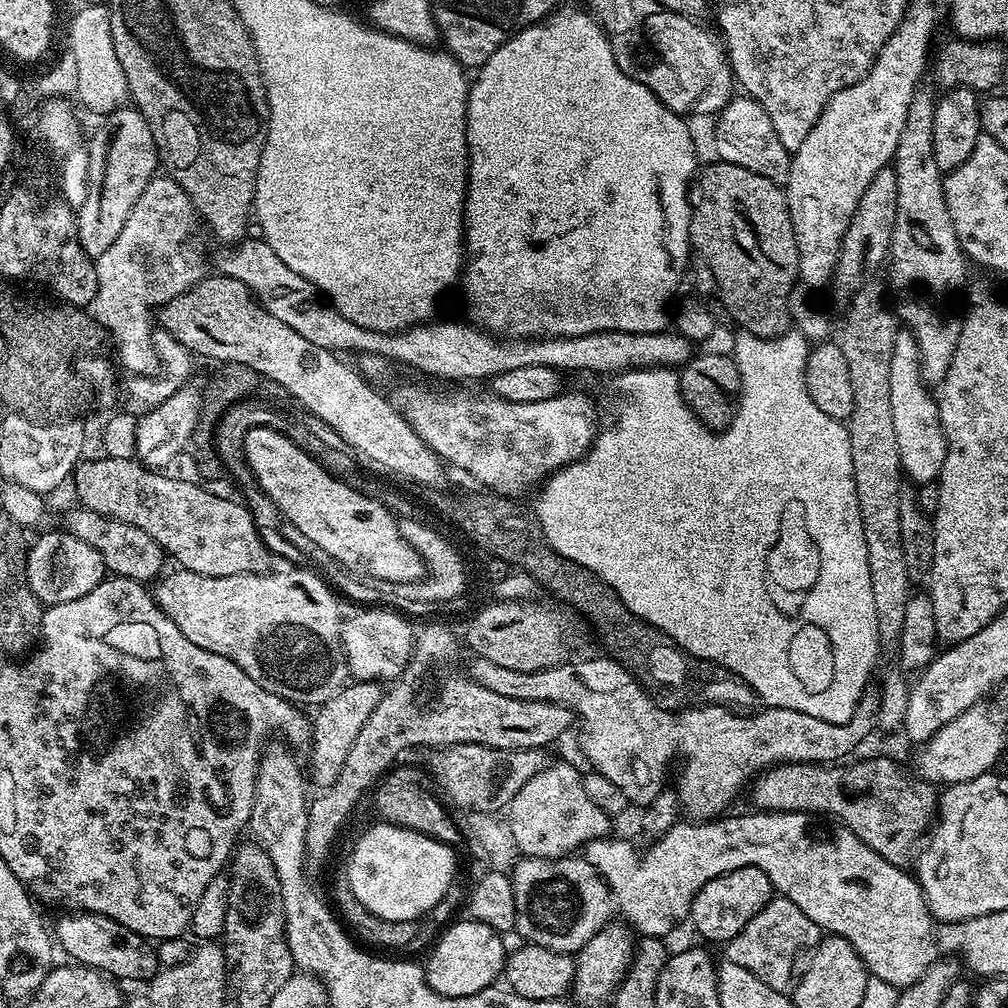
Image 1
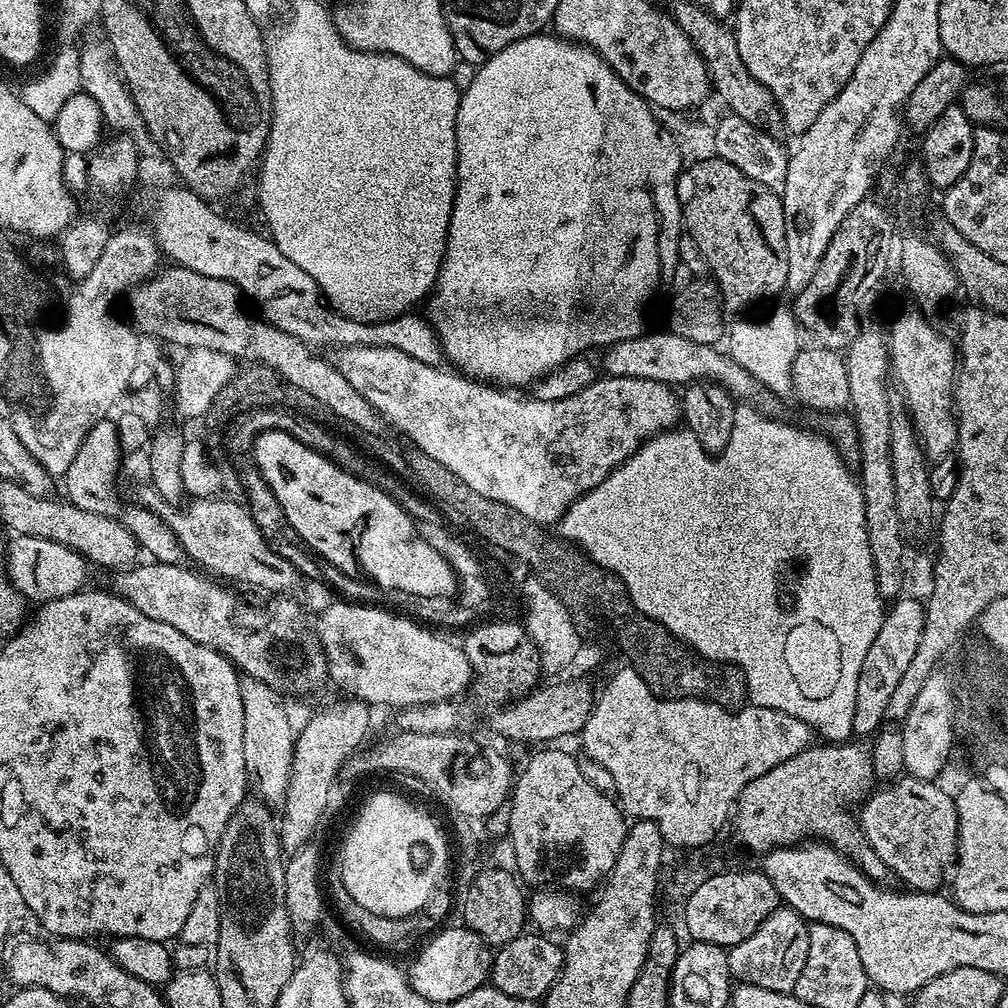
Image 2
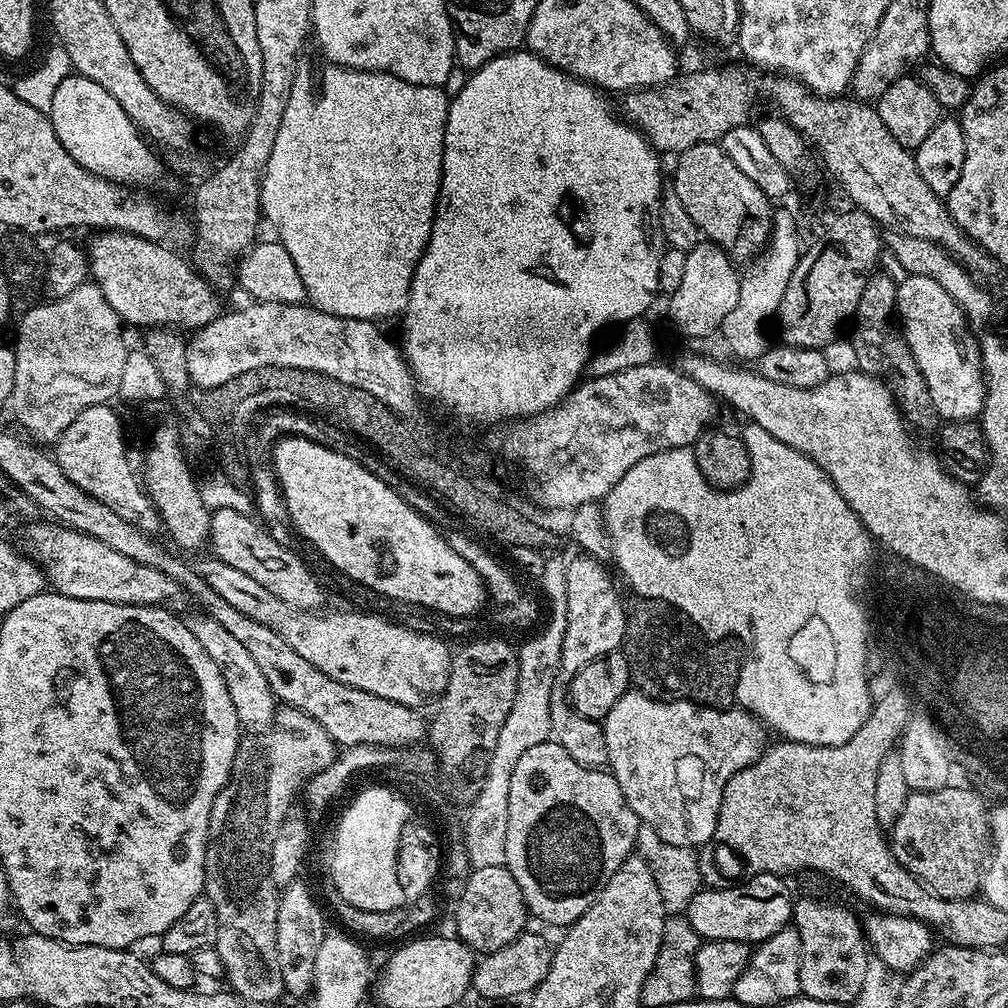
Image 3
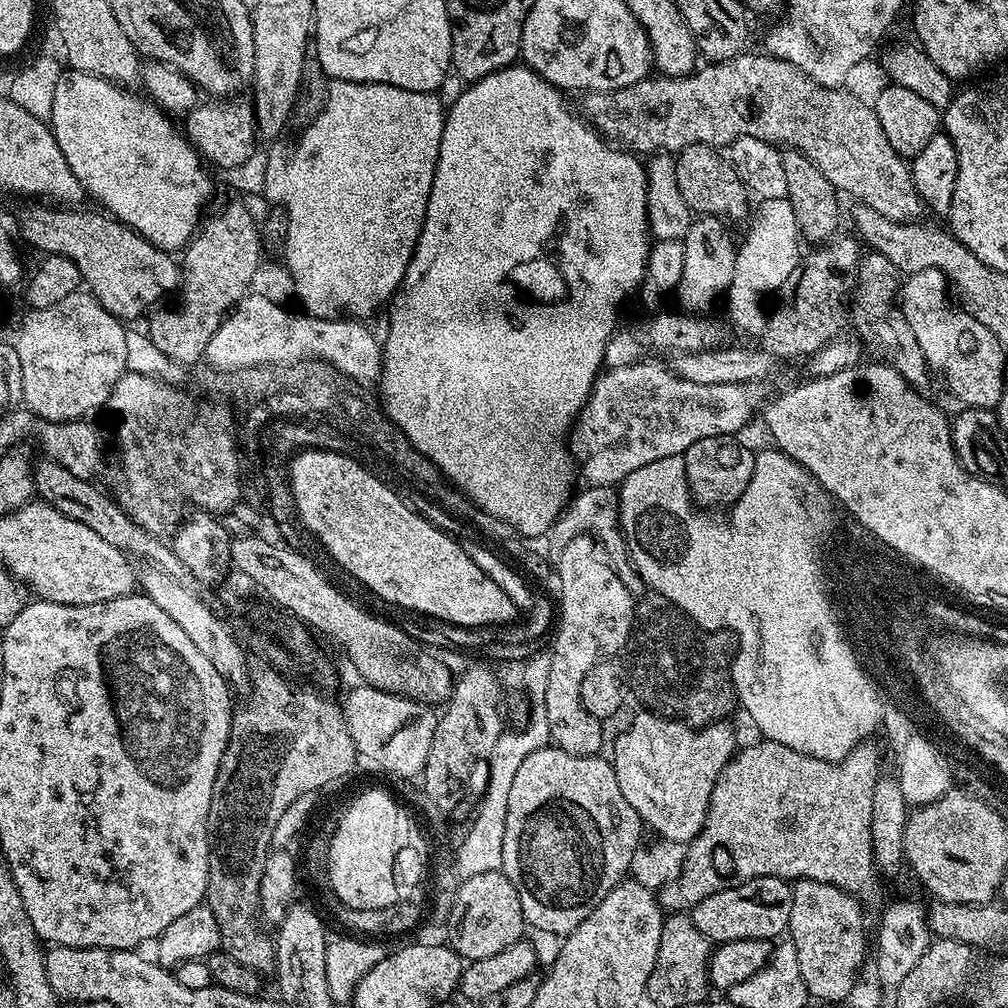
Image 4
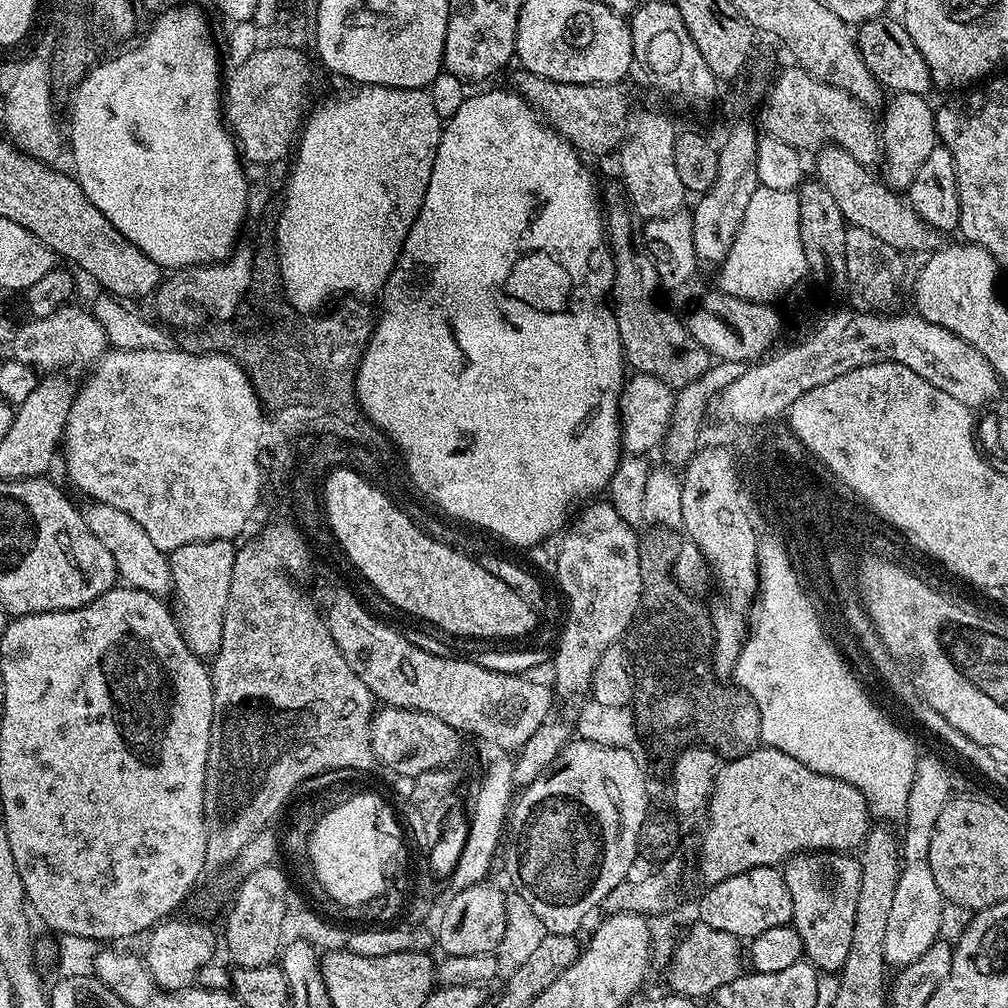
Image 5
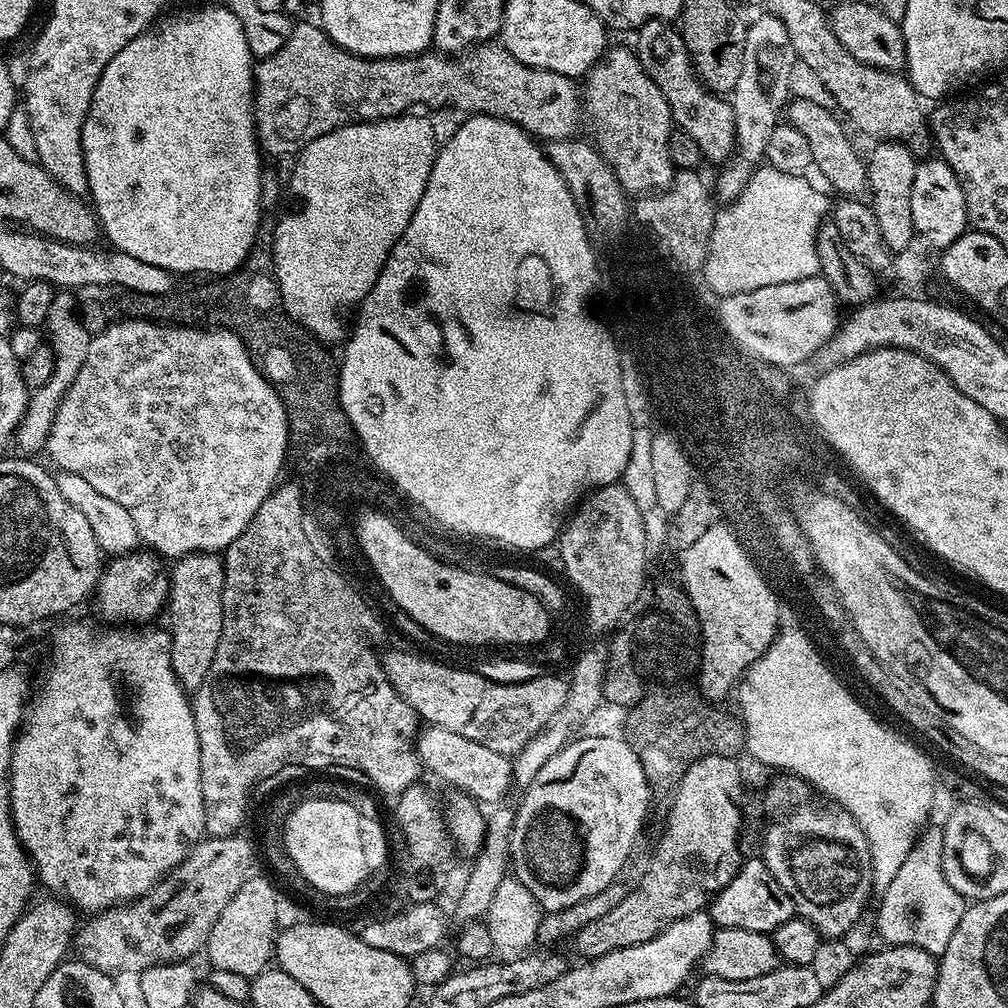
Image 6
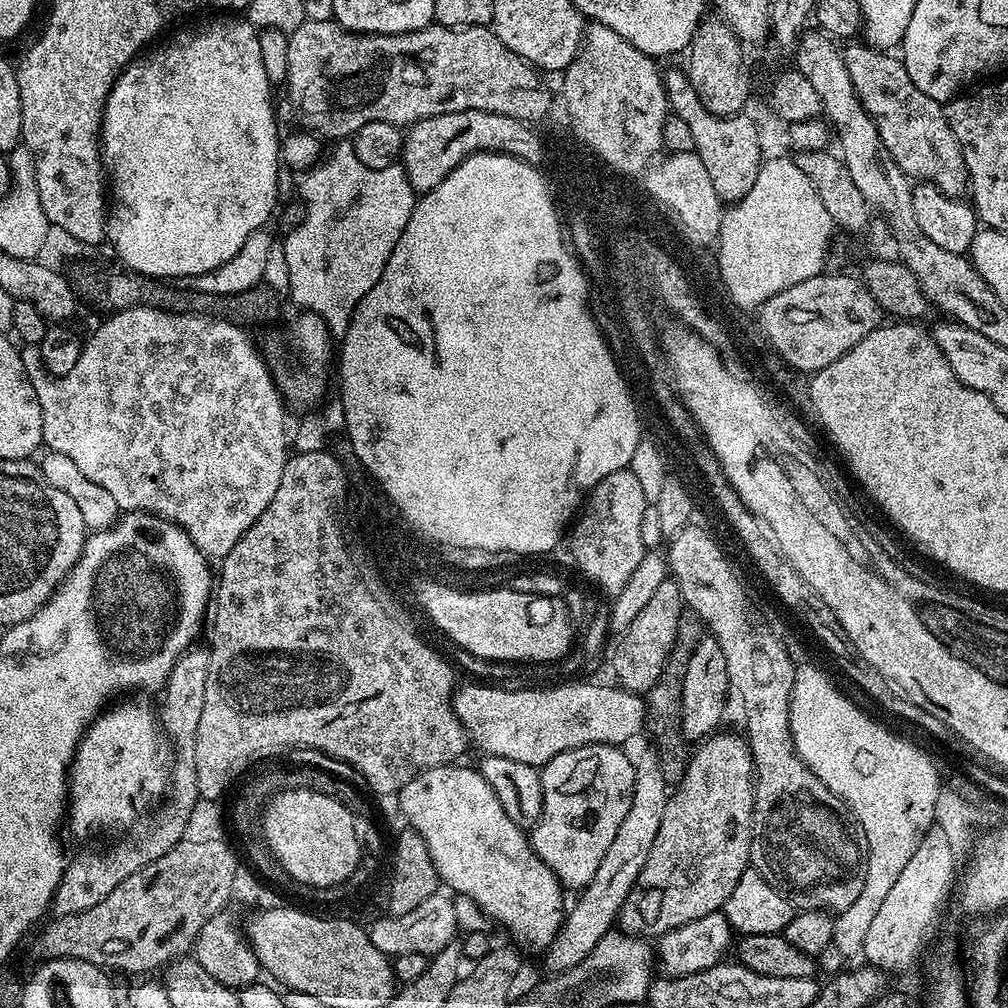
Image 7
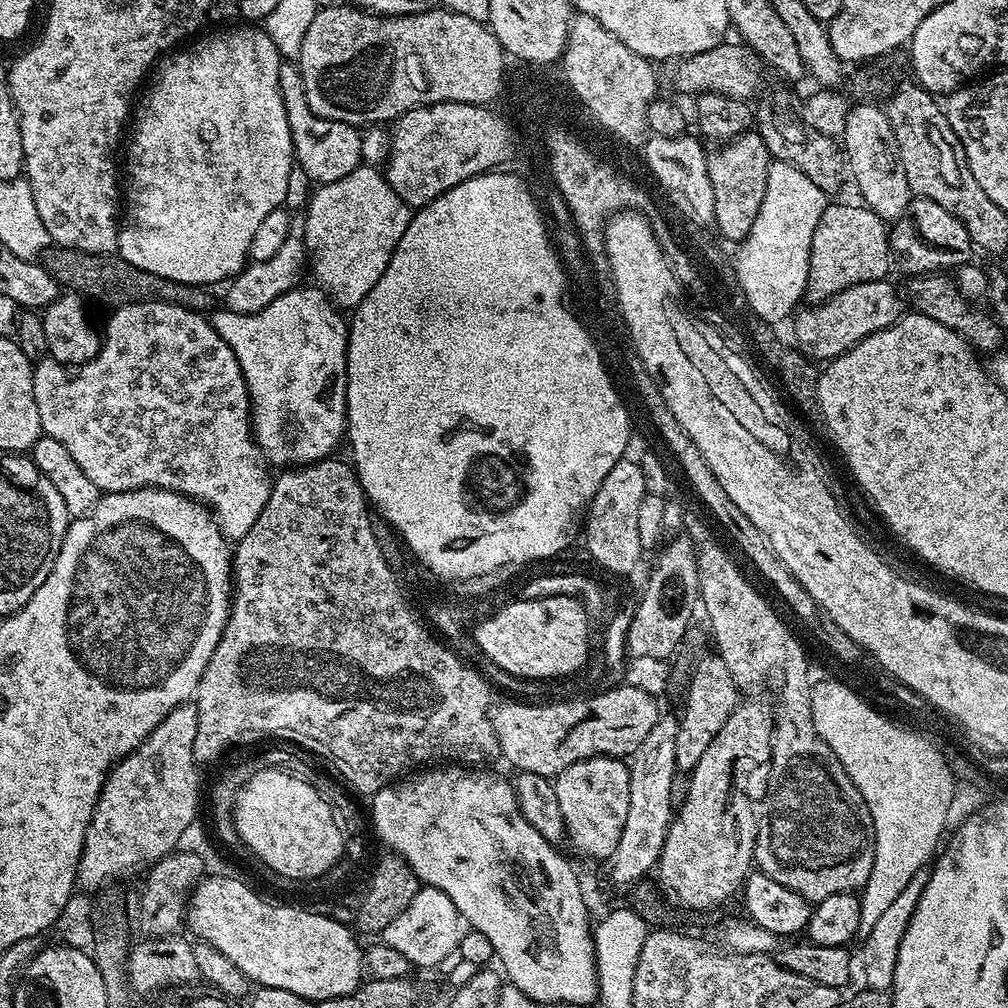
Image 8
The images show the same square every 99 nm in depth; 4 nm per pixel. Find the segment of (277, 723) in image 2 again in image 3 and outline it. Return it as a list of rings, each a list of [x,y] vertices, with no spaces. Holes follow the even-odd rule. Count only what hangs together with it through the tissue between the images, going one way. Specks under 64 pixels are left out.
[[[199,615],[187,617],[188,629],[190,634],[194,634],[194,638],[198,638],[198,646],[202,646],[202,650],[206,650],[210,658],[214,658],[214,666],[218,666],[226,682],[226,690],[230,690],[230,702],[234,702],[234,710],[240,719],[241,729],[252,734],[263,732],[272,723],[272,717],[275,716],[278,707],[277,698],[266,682],[266,674],[258,670],[254,658],[250,658],[250,653],[242,647],[242,642],[238,642],[238,638],[234,638],[234,634],[226,631],[226,626],[214,622],[212,616]]]

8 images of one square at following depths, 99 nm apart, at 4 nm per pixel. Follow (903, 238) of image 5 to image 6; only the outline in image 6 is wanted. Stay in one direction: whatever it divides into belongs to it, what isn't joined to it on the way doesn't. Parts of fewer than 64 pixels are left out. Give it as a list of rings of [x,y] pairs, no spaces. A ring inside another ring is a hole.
[[[793,99],[787,105],[786,120],[787,123],[795,126],[799,139],[810,142],[815,171],[820,171],[828,179],[829,186],[834,191],[840,192],[836,194],[841,197],[863,197],[868,188],[866,160],[863,155],[859,156],[856,153],[856,148],[852,145],[851,138],[848,137],[849,129],[842,123],[841,117],[831,107],[823,108],[816,100],[795,100]]]

